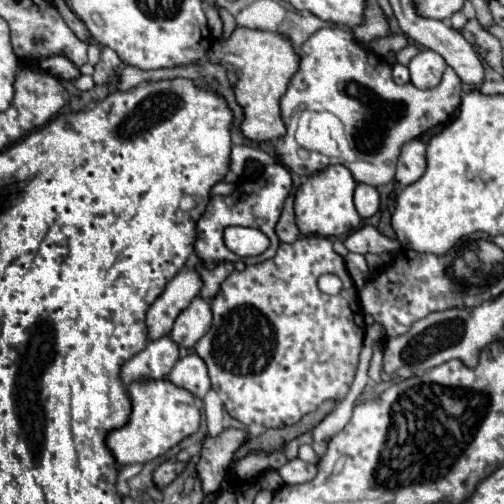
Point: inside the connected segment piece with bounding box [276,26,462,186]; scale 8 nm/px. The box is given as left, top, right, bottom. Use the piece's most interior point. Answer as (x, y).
(336, 74)

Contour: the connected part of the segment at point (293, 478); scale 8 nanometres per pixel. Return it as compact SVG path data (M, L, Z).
M300 458L290 460L278 470L278 474L282 476L282 480L286 484L302 484L302 482L310 482L316 476L316 464L308 464L302 462Z

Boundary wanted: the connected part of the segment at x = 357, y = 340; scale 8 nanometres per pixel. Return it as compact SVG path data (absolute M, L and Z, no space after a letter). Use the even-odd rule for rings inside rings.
M302 236L292 244L280 244L274 258L246 266L242 272L232 272L212 300L212 312L214 330L194 350L206 362L212 388L220 390L228 414L244 426L292 426L302 416L314 412L324 400L342 400L350 390L364 340L364 314L358 304L358 290L342 256L334 252L330 238ZM322 274L336 274L342 280L340 294L328 296L318 290L316 280Z

